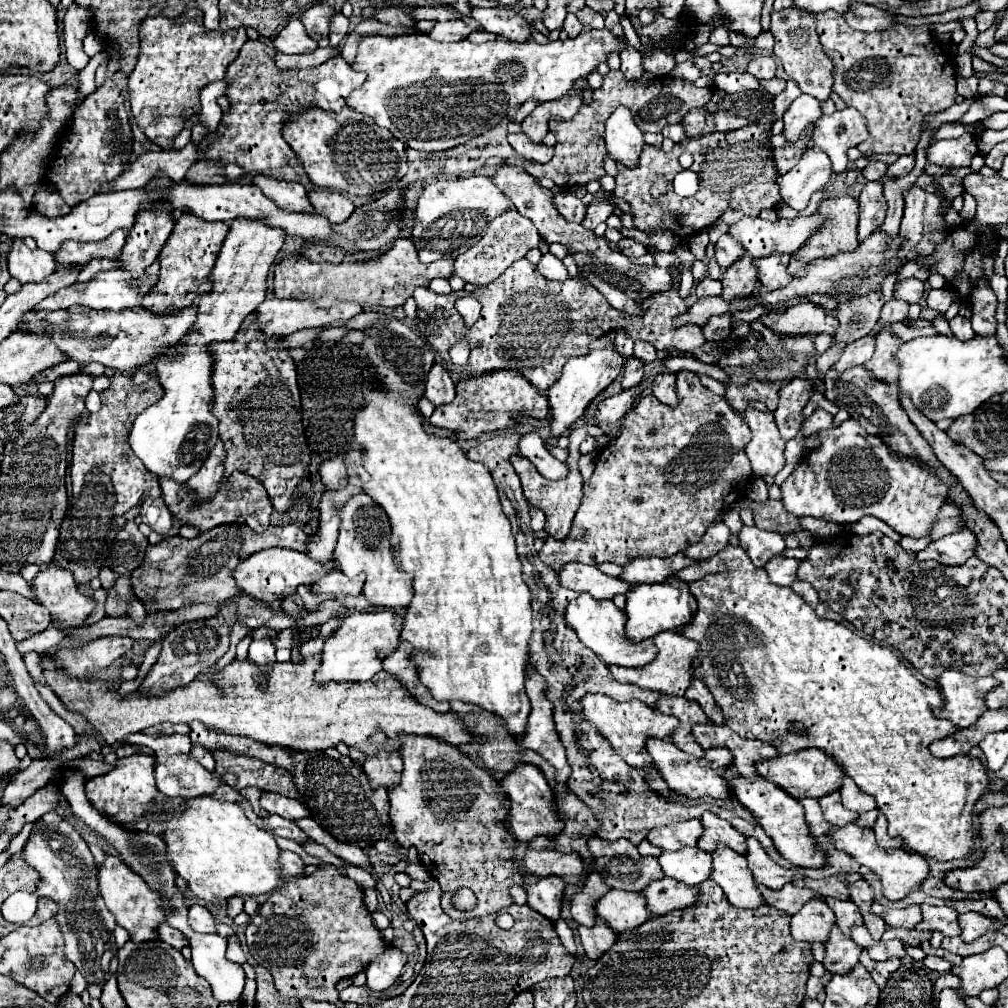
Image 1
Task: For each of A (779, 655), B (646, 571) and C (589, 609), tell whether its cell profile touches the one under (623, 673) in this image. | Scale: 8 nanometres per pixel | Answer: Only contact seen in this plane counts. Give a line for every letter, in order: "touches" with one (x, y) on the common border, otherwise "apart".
A: touches (698, 653)
B: apart
C: touches (643, 664)

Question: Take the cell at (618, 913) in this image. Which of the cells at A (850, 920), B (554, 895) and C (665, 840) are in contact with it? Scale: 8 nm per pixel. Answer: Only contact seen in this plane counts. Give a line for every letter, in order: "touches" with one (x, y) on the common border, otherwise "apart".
A: apart
B: apart
C: apart

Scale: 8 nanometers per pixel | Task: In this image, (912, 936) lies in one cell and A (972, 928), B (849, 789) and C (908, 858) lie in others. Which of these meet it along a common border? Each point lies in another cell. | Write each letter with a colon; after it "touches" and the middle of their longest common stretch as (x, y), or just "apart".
A: apart
B: apart
C: apart

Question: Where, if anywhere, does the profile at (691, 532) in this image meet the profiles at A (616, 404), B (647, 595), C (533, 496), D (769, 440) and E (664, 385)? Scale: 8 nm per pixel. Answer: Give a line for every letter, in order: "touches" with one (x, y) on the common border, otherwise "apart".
A: touches (630, 409)
B: apart
C: touches (572, 519)
D: touches (747, 444)
E: touches (676, 394)

